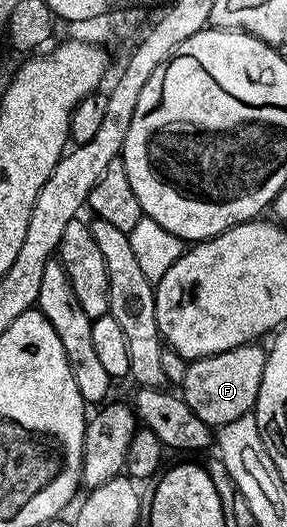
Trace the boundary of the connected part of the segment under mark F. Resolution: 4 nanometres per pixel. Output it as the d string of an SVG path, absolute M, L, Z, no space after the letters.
M255 341L243 343L225 353L188 362L185 381L181 384L181 397L207 427L218 429L229 425L229 421L237 421L237 417L248 414L254 408L267 360L267 351L259 346Z

